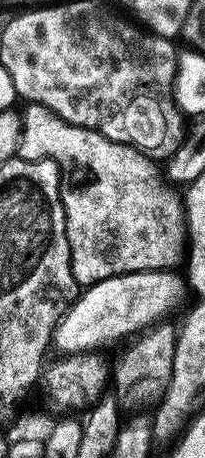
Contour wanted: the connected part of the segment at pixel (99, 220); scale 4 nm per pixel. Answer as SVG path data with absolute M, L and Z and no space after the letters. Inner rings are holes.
M30 102L25 107L17 155L24 160L47 159L58 164L76 283L89 286L128 272L177 269L188 248L186 209L183 197L173 192L163 169L138 148L116 142L95 128L76 126L42 104Z

